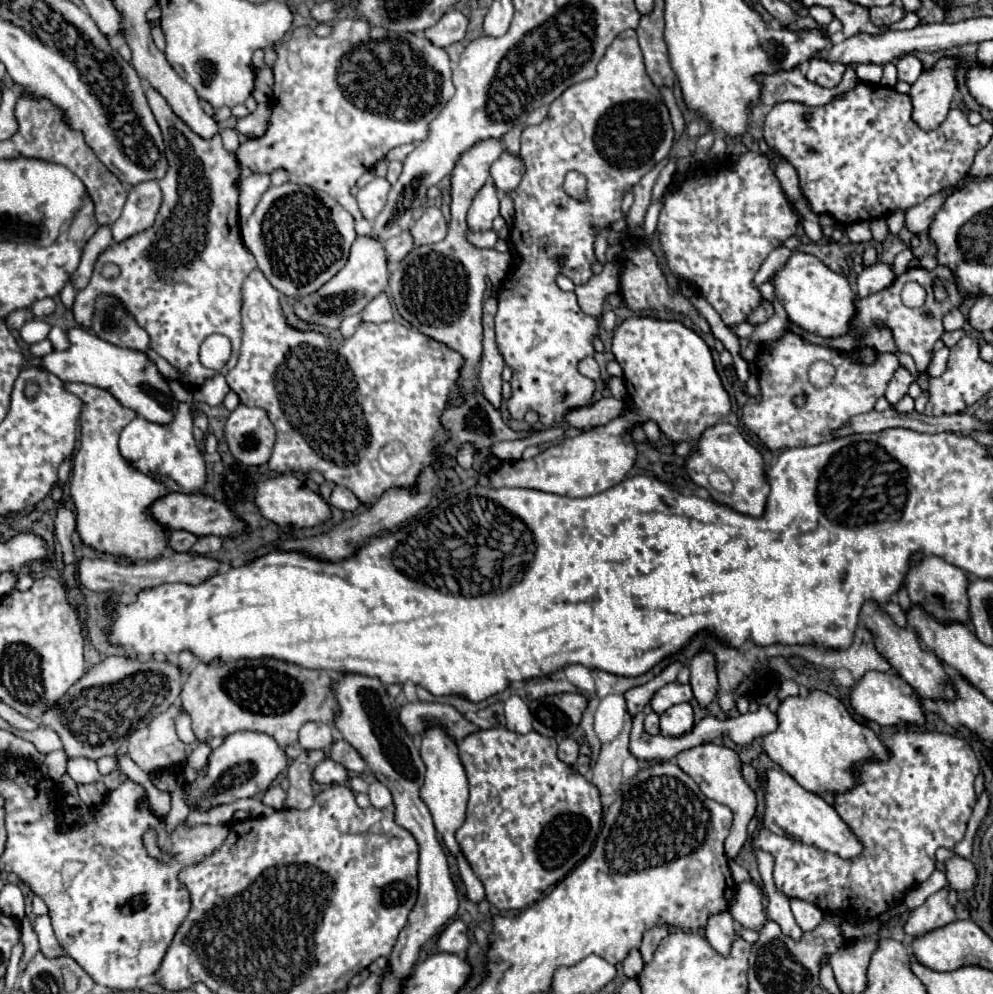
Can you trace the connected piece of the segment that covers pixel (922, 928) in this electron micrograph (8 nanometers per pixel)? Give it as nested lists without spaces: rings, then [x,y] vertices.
[[[947,886],[931,894],[919,908],[907,912],[907,920],[903,924],[903,930],[907,936],[919,938],[931,930],[937,930],[957,920],[955,908],[948,902],[950,890]]]

